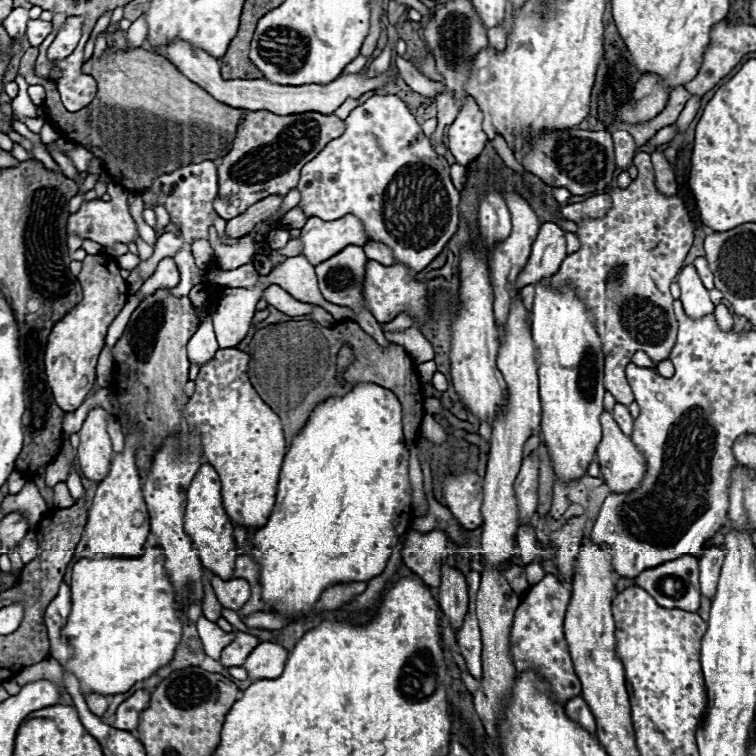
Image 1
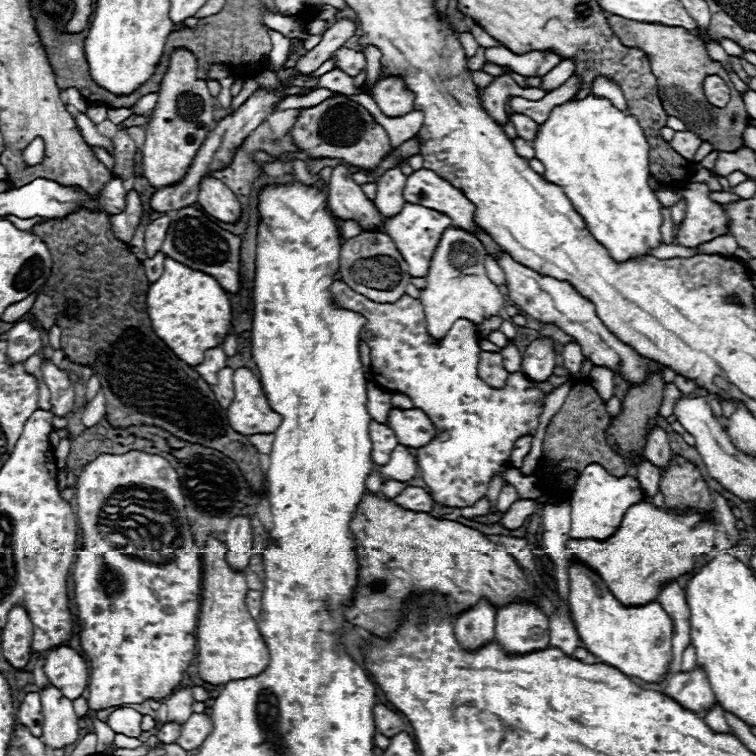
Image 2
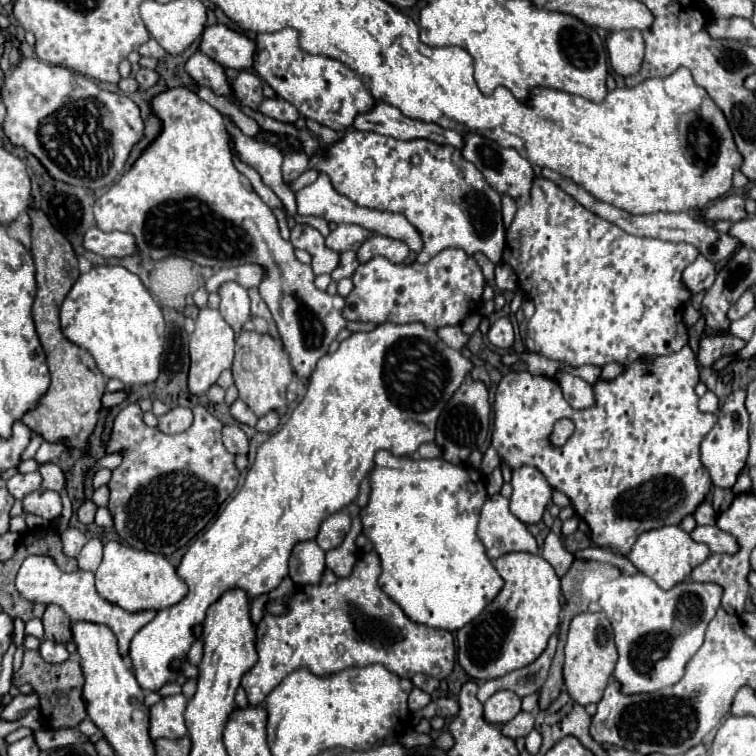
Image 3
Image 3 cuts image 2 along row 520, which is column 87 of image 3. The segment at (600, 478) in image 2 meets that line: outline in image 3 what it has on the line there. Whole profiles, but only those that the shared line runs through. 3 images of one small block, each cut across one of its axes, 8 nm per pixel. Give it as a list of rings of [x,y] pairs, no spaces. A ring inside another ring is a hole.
[[[32,556],[26,558],[16,574],[16,590],[20,592],[22,598],[30,600],[30,602],[40,602],[40,604],[58,604],[72,622],[94,622],[94,624],[104,624],[110,626],[112,632],[118,638],[118,648],[120,654],[126,656],[128,654],[128,642],[132,640],[132,634],[136,634],[136,630],[140,630],[142,626],[148,624],[148,620],[152,620],[152,616],[156,612],[146,610],[146,612],[126,612],[116,604],[106,602],[104,598],[100,598],[100,594],[94,588],[94,574],[86,572],[86,570],[76,570],[76,572],[62,572],[56,568],[56,564],[52,562],[52,558],[44,558],[44,556]]]

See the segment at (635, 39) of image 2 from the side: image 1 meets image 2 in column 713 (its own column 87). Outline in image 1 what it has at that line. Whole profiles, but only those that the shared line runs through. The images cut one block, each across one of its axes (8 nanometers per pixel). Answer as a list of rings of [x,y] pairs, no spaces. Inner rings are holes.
[[[30,48],[24,54],[18,72],[26,78],[28,84],[44,86],[44,106],[48,120],[60,126],[64,138],[82,146],[98,146],[106,156],[106,172],[116,184],[120,184],[122,172],[124,180],[134,182],[122,184],[132,192],[142,192],[144,188],[150,188],[158,176],[174,172],[180,166],[214,160],[228,154],[236,136],[236,128],[244,118],[242,108],[220,104],[198,84],[192,84],[182,72],[178,72],[172,62],[164,60],[164,56],[148,52],[144,48],[108,48],[98,60],[86,60],[82,72],[90,74],[98,82],[98,94],[86,108],[78,112],[68,112],[60,102],[56,84],[32,76],[34,60],[36,50]]]

